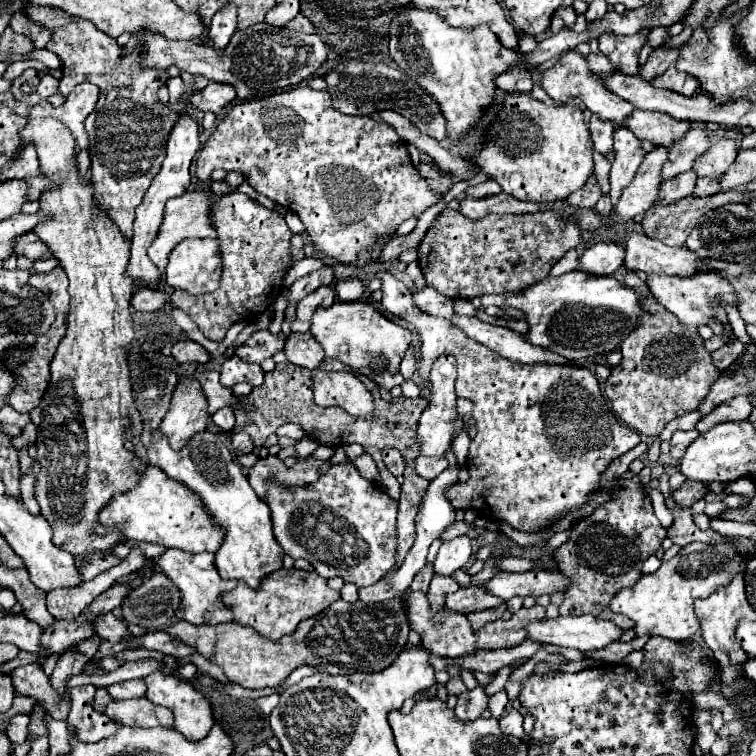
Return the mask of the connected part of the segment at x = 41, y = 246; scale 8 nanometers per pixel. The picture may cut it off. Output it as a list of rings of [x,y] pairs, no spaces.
[[[24,232],[14,238],[14,254],[16,256],[26,256],[30,260],[40,260],[40,258],[52,258],[52,252],[48,246],[38,240],[34,232]]]

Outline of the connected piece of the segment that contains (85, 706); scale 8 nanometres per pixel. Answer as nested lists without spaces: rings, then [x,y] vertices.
[[[92,684],[74,686],[68,690],[72,704],[70,704],[66,722],[76,728],[80,740],[88,740],[88,742],[108,738],[118,728],[118,724],[108,720],[106,714],[94,712],[94,708],[92,708],[94,692],[96,692],[96,686],[92,686]]]

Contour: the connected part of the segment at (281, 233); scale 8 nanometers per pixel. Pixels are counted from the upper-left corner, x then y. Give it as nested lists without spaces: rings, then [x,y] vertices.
[[[234,192],[210,200],[212,226],[218,232],[218,248],[222,258],[220,288],[204,296],[188,296],[184,290],[170,294],[172,308],[184,310],[200,328],[200,332],[220,342],[228,328],[240,320],[250,320],[266,312],[284,286],[284,276],[290,270],[290,238],[292,232],[280,212],[266,210],[246,194]]]

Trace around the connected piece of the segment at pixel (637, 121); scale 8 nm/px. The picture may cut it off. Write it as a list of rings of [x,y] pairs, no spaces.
[[[636,108],[628,116],[626,126],[636,132],[636,136],[640,136],[642,140],[648,140],[658,146],[672,144],[672,140],[684,136],[684,132],[688,130],[688,122],[680,122],[662,112],[650,112],[640,108]]]

